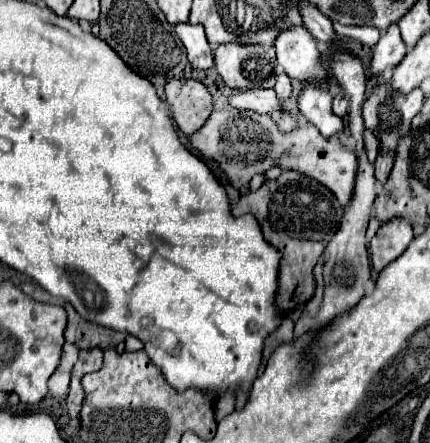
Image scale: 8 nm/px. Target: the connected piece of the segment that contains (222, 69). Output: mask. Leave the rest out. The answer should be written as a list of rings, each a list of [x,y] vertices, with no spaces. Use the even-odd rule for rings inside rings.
[[[222,44],[214,52],[214,60],[220,76],[232,90],[274,88],[274,48],[262,50],[258,44]]]

